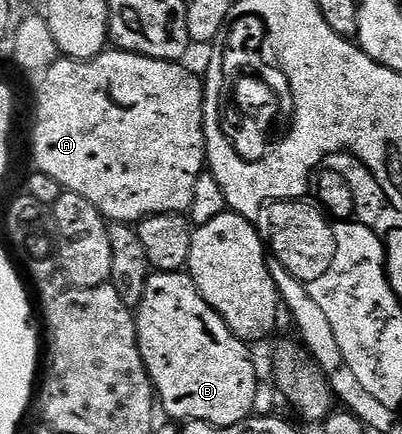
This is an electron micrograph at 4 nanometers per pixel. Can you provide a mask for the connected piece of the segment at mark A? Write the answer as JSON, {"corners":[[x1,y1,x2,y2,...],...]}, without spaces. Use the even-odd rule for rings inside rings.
{"corners":[[103,51,99,57,90,61,71,61,59,59,52,67,41,74,38,85,38,114,34,117,34,161,37,172,52,175,63,190,76,195,84,195,92,207,96,207,110,223,137,223,152,215,165,213,185,214,192,203,192,194,196,192,196,179,207,168,206,164,206,128,202,126,204,112,204,85,194,73,185,69,185,64,161,61,145,57,139,53,121,51]]}

